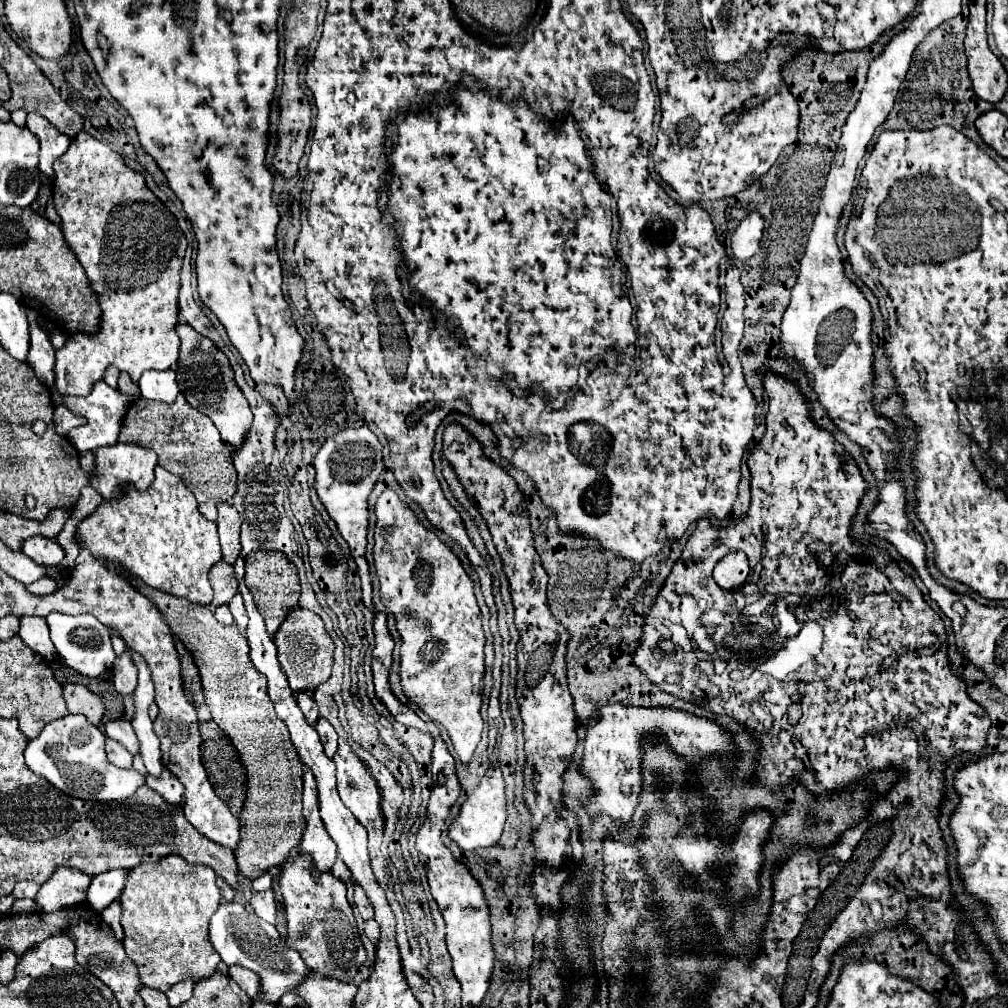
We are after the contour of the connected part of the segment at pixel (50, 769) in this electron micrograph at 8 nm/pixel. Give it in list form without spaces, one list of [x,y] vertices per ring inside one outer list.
[[[69,714],[55,722],[49,722],[41,734],[29,740],[25,748],[25,764],[31,772],[49,780],[61,792],[67,792],[83,800],[119,800],[131,796],[143,786],[143,776],[135,770],[115,768],[105,752],[107,736],[87,720],[83,714]]]

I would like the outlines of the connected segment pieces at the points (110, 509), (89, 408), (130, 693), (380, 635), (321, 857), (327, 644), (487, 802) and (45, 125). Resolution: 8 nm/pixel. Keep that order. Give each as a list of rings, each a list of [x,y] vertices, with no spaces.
[[[161,466],[155,468],[155,480],[147,490],[125,484],[119,498],[103,500],[91,516],[79,522],[75,542],[81,550],[89,550],[99,562],[115,564],[119,570],[155,590],[205,606],[213,600],[209,570],[223,556],[217,524],[199,514],[197,500],[185,488],[183,480]]]
[[[99,380],[99,382],[93,384],[93,390],[91,390],[89,396],[85,396],[85,398],[53,398],[53,404],[65,406],[73,414],[87,418],[85,426],[79,426],[77,430],[69,432],[69,440],[73,442],[73,446],[79,452],[85,452],[85,450],[97,450],[97,448],[103,448],[103,446],[115,446],[119,430],[115,430],[113,424],[122,424],[130,402],[128,397],[122,394],[118,388],[107,386],[103,380]]]
[[[123,652],[115,658],[113,664],[113,682],[117,694],[123,696],[125,702],[125,718],[133,720],[137,706],[135,706],[135,688],[137,688],[137,666],[129,652]]]
[[[373,610],[373,612],[375,612],[375,624],[373,624],[373,630],[375,630],[375,648],[373,648],[373,656],[375,658],[391,660],[395,642],[391,638],[389,628],[387,628],[387,614],[385,612],[377,612],[377,610]]]
[[[307,768],[303,774],[303,816],[307,820],[307,828],[303,832],[303,840],[297,848],[297,852],[307,852],[313,856],[317,870],[329,870],[335,862],[337,848],[331,836],[327,836],[325,824],[319,814],[319,792],[315,784],[313,772]]]
[[[295,606],[287,612],[283,624],[275,632],[275,646],[279,652],[279,664],[289,680],[289,686],[293,692],[299,690],[315,690],[321,682],[325,682],[331,676],[333,666],[333,640],[325,630],[323,620],[315,612],[309,612],[307,608]]]
[[[471,796],[449,826],[449,836],[461,850],[495,846],[503,834],[507,812],[501,796]]]
[[[29,112],[27,114],[27,128],[39,136],[41,142],[41,154],[39,154],[39,168],[43,172],[43,176],[47,176],[49,180],[55,178],[53,172],[53,164],[57,158],[61,158],[69,144],[71,138],[65,136],[63,132],[59,132],[53,124],[49,124],[49,120],[45,120],[43,116],[39,116],[37,112]]]

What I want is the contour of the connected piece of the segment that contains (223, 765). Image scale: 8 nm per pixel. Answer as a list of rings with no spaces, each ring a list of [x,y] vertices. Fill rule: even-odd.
[[[201,724],[201,758],[205,764],[205,770],[209,774],[209,782],[215,790],[215,794],[229,806],[229,810],[239,816],[239,812],[243,810],[243,804],[247,800],[247,770],[241,762],[241,756],[237,752],[237,748],[231,744],[231,740],[219,730],[217,724]]]

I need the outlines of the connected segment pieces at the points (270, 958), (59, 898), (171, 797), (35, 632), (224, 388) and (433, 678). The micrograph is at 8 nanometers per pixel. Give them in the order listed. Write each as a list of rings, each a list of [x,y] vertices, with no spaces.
[[[223,902],[209,922],[209,942],[221,956],[227,966],[243,966],[253,970],[259,976],[259,994],[255,1002],[275,1004],[285,994],[295,992],[307,978],[313,976],[313,970],[303,962],[301,954],[285,946],[277,928],[259,916],[255,916],[247,906],[237,902]]]
[[[57,868],[39,892],[37,892],[37,906],[41,912],[55,912],[67,906],[77,906],[87,900],[87,888],[93,876],[79,872],[77,868]]]
[[[163,770],[161,778],[153,778],[153,776],[149,774],[147,780],[145,780],[145,784],[147,784],[151,790],[155,790],[157,794],[161,794],[167,802],[183,808],[183,804],[185,804],[185,788],[183,788],[183,784],[181,784],[171,772]]]
[[[23,616],[21,618],[19,636],[23,638],[23,642],[31,650],[35,650],[37,654],[41,654],[45,660],[55,660],[57,658],[55,644],[49,638],[49,628],[47,628],[47,620],[45,618]]]
[[[177,324],[177,334],[181,338],[181,348],[175,372],[181,394],[195,410],[207,414],[213,420],[225,442],[229,442],[231,446],[239,446],[243,442],[243,432],[247,432],[251,424],[251,410],[243,392],[233,380],[233,370],[227,356],[217,348],[213,340],[201,336],[189,324]]]
[[[387,488],[375,504],[375,546],[373,560],[381,586],[381,600],[397,618],[401,634],[401,686],[411,702],[419,704],[435,724],[445,728],[453,740],[455,752],[467,764],[481,740],[485,722],[481,718],[483,674],[485,674],[485,632],[481,630],[481,610],[475,598],[473,580],[465,572],[455,552],[439,540],[435,532],[425,528],[417,514]]]

